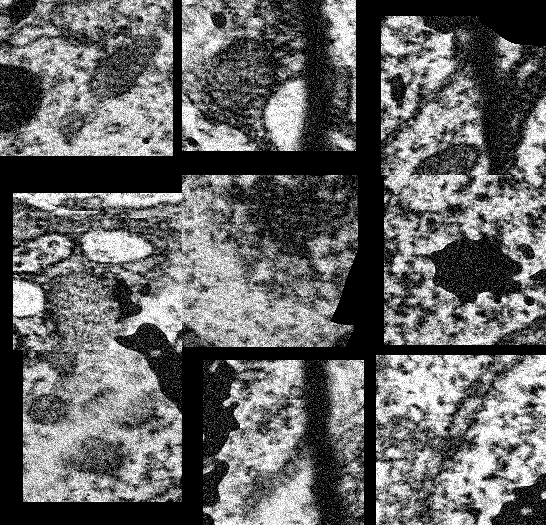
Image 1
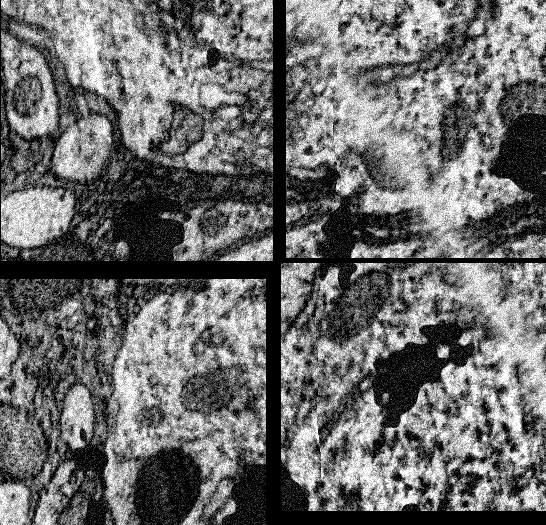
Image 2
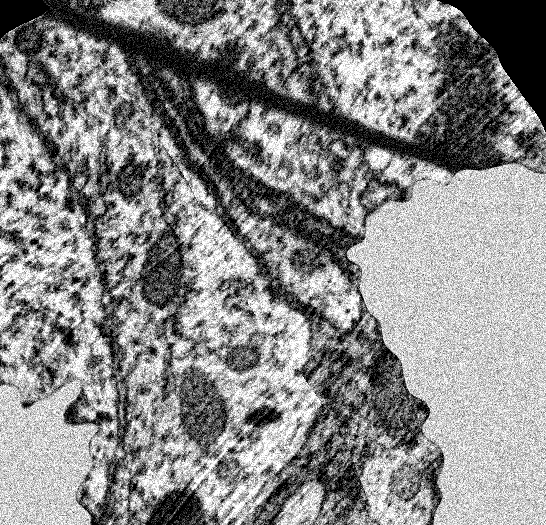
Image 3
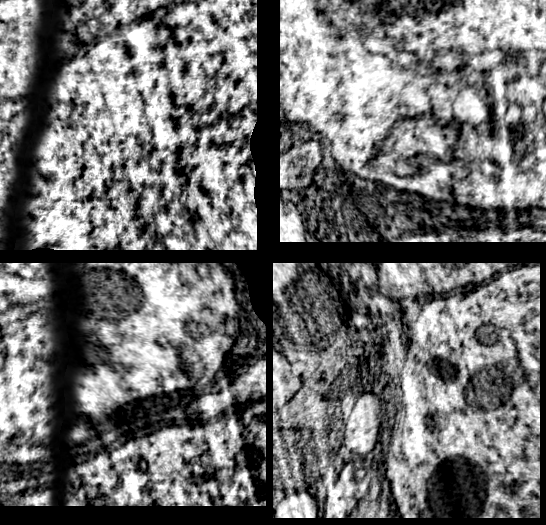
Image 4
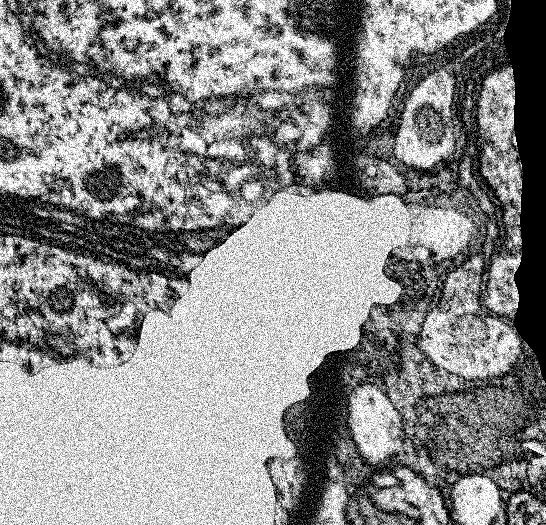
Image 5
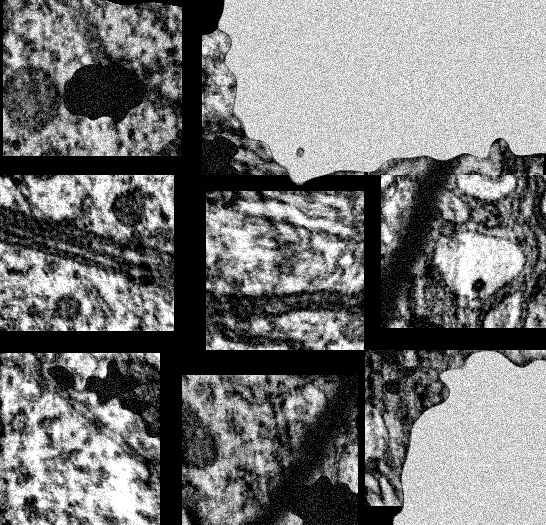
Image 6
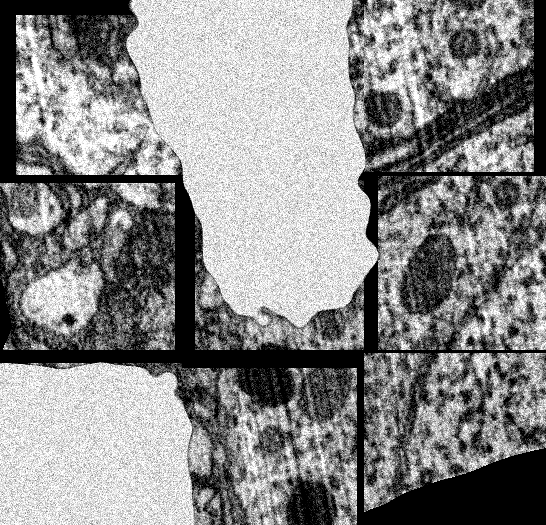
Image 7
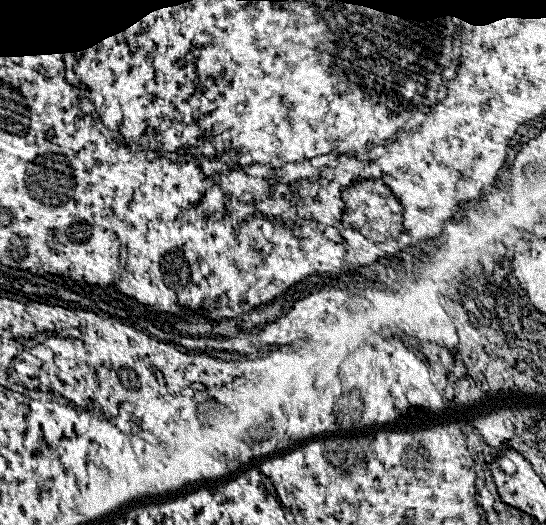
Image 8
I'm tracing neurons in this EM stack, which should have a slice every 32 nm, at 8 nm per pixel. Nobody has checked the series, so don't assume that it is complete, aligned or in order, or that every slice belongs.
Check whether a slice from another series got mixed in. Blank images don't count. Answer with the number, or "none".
none

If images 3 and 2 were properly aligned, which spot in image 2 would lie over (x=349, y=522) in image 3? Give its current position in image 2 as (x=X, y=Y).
(x=31, y=395)

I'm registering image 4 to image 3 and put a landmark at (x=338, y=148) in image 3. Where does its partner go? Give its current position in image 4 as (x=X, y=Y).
(x=517, y=130)

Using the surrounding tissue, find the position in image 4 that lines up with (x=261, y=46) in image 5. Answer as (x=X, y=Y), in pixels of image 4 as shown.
(x=493, y=11)

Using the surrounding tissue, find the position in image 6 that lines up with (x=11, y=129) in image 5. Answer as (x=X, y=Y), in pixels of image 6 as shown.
(x=62, y=139)

